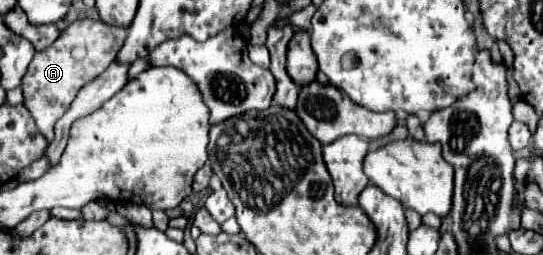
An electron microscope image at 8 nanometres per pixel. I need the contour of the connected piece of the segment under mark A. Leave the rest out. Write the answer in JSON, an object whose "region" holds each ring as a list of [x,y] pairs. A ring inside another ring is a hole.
{"region":[[[80,18],[74,20],[68,28],[62,30],[62,34],[50,44],[46,50],[36,52],[28,72],[22,78],[22,90],[24,90],[24,104],[30,110],[30,114],[36,120],[38,130],[42,136],[46,136],[48,142],[54,140],[54,124],[62,114],[70,108],[70,102],[76,98],[78,90],[96,78],[100,72],[106,70],[110,62],[114,62],[114,54],[122,48],[122,42],[126,38],[126,28],[104,24],[102,20],[92,18]]]}

